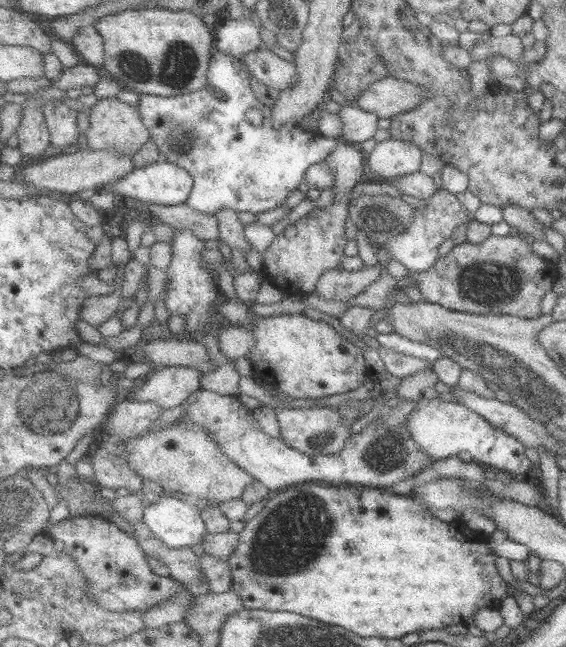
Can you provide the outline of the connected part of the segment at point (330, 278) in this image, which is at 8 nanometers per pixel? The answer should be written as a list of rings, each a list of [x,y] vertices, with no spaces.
[[[379,264],[365,265],[361,270],[356,271],[339,267],[328,270],[324,275],[321,275],[314,292],[329,300],[331,304],[335,304],[347,301],[357,294],[363,294],[381,276],[383,276],[383,267]]]

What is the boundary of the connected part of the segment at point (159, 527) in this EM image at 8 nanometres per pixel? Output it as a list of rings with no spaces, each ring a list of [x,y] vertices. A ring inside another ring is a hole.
[[[166,494],[157,504],[151,504],[147,507],[144,512],[144,521],[165,544],[173,548],[202,544],[203,539],[208,533],[200,507],[189,506],[187,502],[179,500],[179,498],[173,498],[171,494]]]

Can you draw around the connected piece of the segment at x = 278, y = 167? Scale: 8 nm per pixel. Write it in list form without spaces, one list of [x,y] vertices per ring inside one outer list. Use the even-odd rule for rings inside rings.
[[[216,47],[210,60],[209,82],[201,90],[175,97],[141,94],[137,107],[143,122],[151,131],[151,139],[158,144],[163,160],[179,165],[193,175],[195,191],[186,203],[200,213],[215,216],[221,209],[259,214],[281,206],[287,196],[299,188],[307,170],[315,164],[327,161],[341,141],[321,135],[317,131],[303,130],[297,123],[287,122],[280,129],[276,129],[273,120],[274,107],[265,104],[255,94],[252,74],[243,68],[242,59]],[[250,108],[261,110],[263,123],[254,126],[245,119],[245,112]]]

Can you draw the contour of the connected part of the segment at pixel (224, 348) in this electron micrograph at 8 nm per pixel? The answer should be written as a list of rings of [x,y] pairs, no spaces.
[[[226,324],[218,336],[220,357],[228,363],[235,363],[239,357],[247,358],[255,341],[249,327]]]

